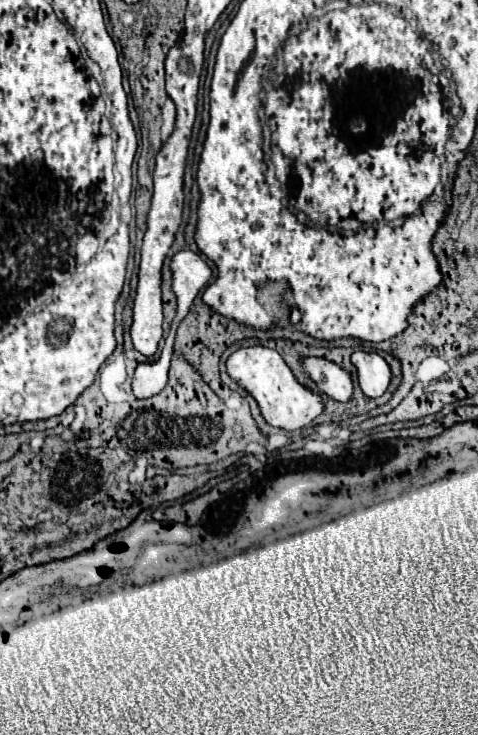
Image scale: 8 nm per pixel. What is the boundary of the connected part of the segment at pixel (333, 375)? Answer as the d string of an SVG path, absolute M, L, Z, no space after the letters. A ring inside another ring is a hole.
M305 358L301 364L303 370L317 382L319 392L339 402L347 402L351 398L353 382L343 368L325 358Z

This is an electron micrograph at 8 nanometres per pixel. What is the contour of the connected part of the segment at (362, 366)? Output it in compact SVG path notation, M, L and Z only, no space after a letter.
M355 352L351 356L351 362L357 370L357 380L359 380L361 392L367 398L383 396L389 386L389 380L391 380L391 370L389 370L387 362L375 352Z

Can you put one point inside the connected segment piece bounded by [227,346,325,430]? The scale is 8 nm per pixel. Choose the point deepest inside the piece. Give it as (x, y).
(285, 403)

